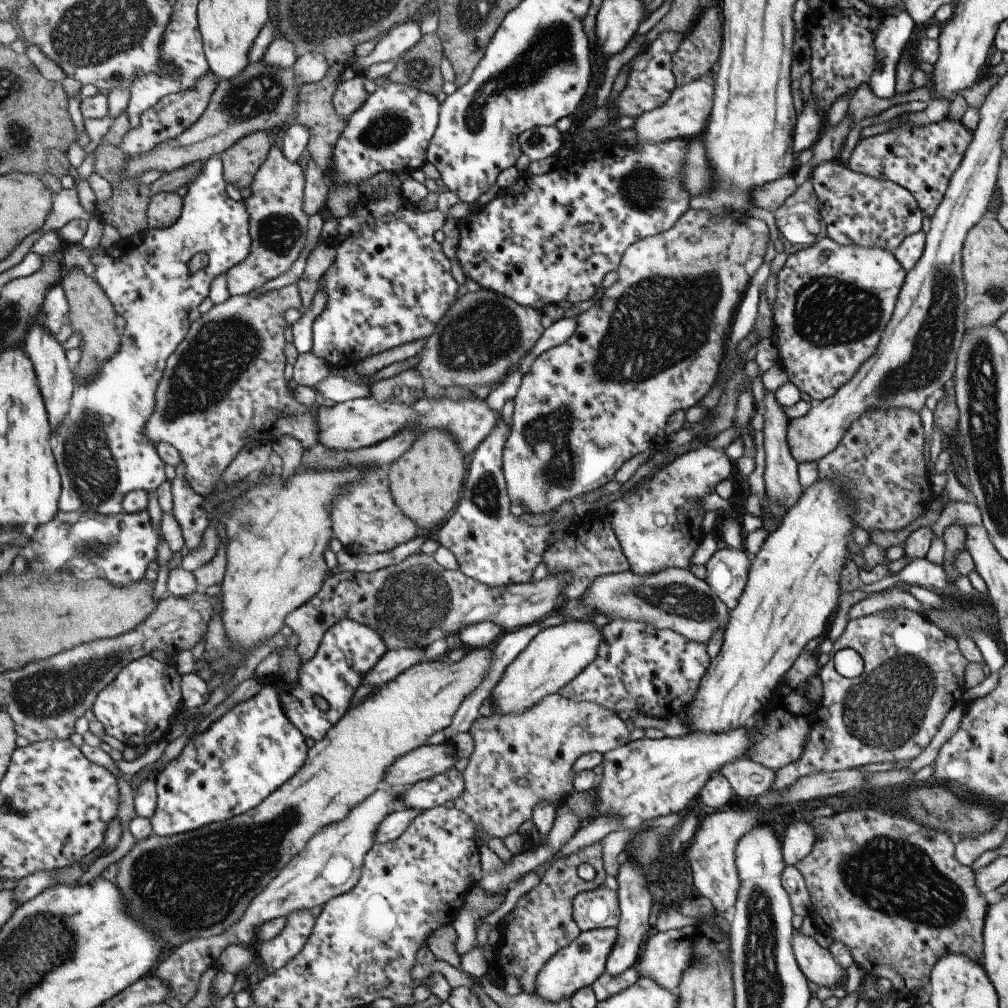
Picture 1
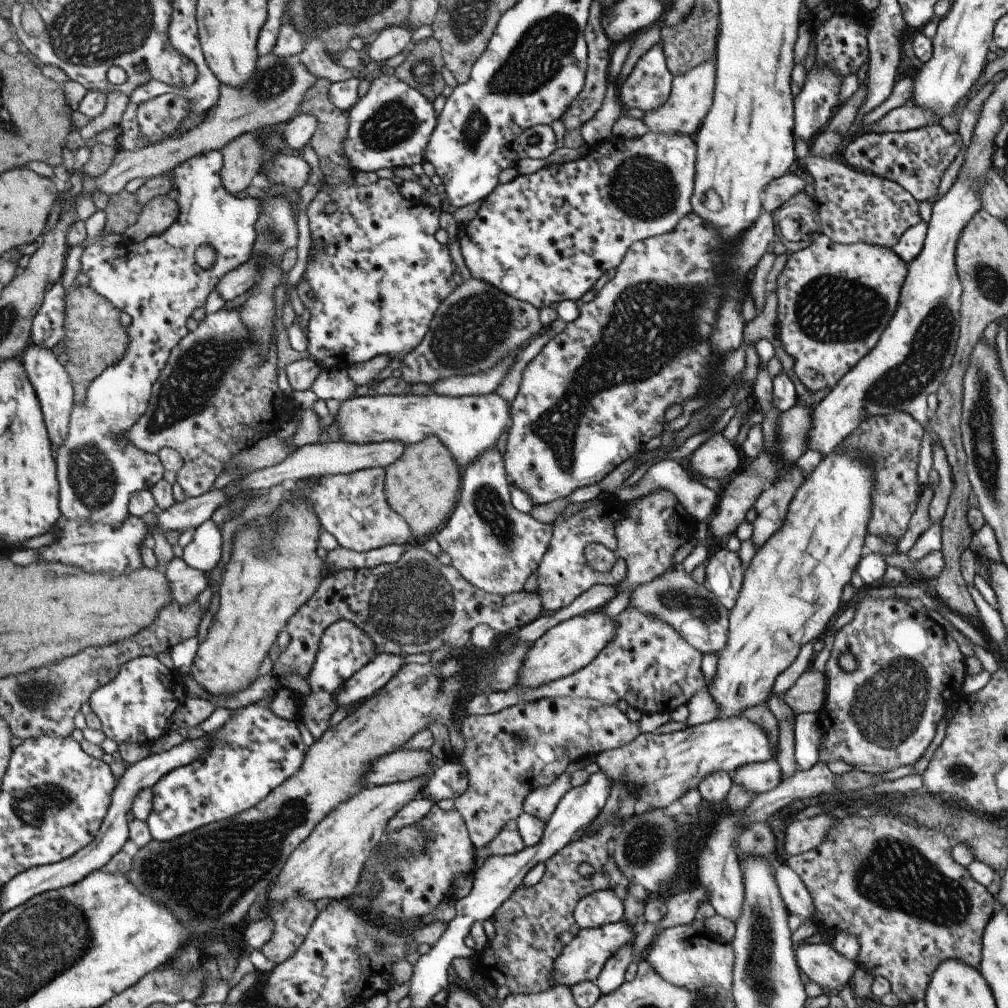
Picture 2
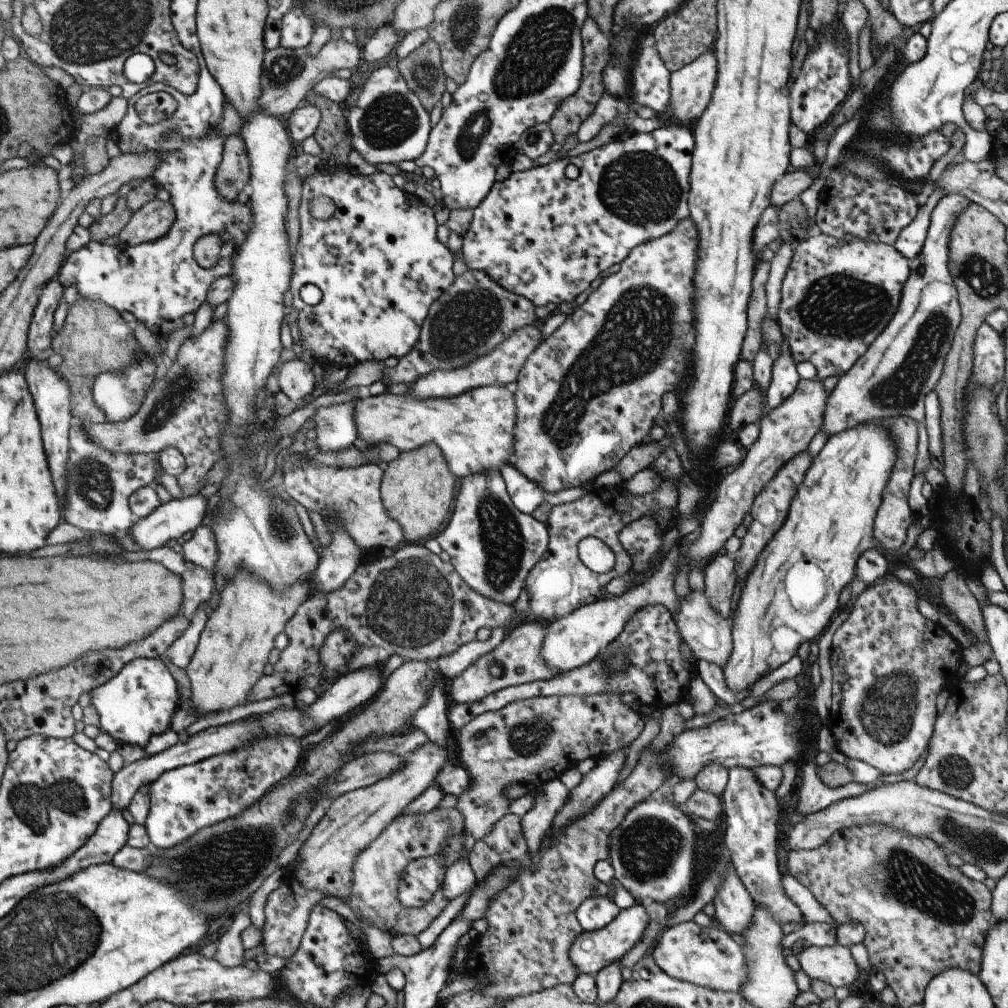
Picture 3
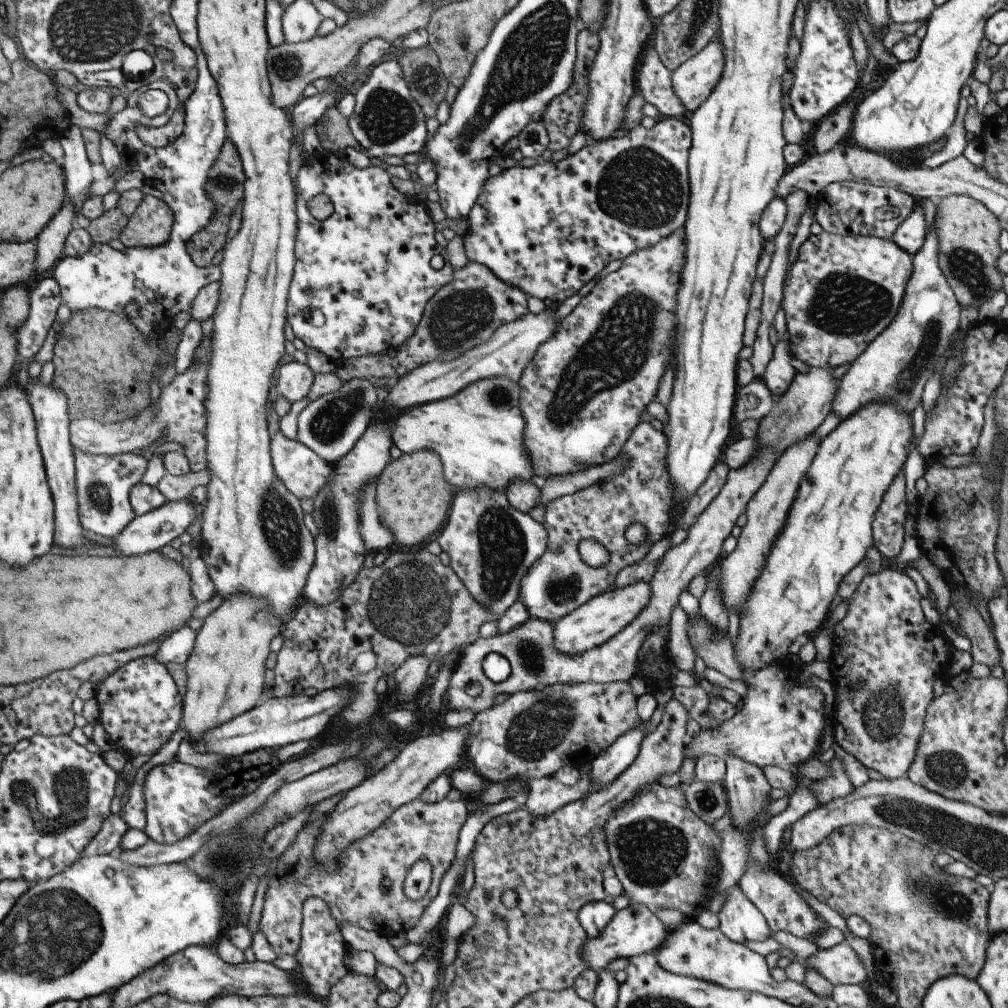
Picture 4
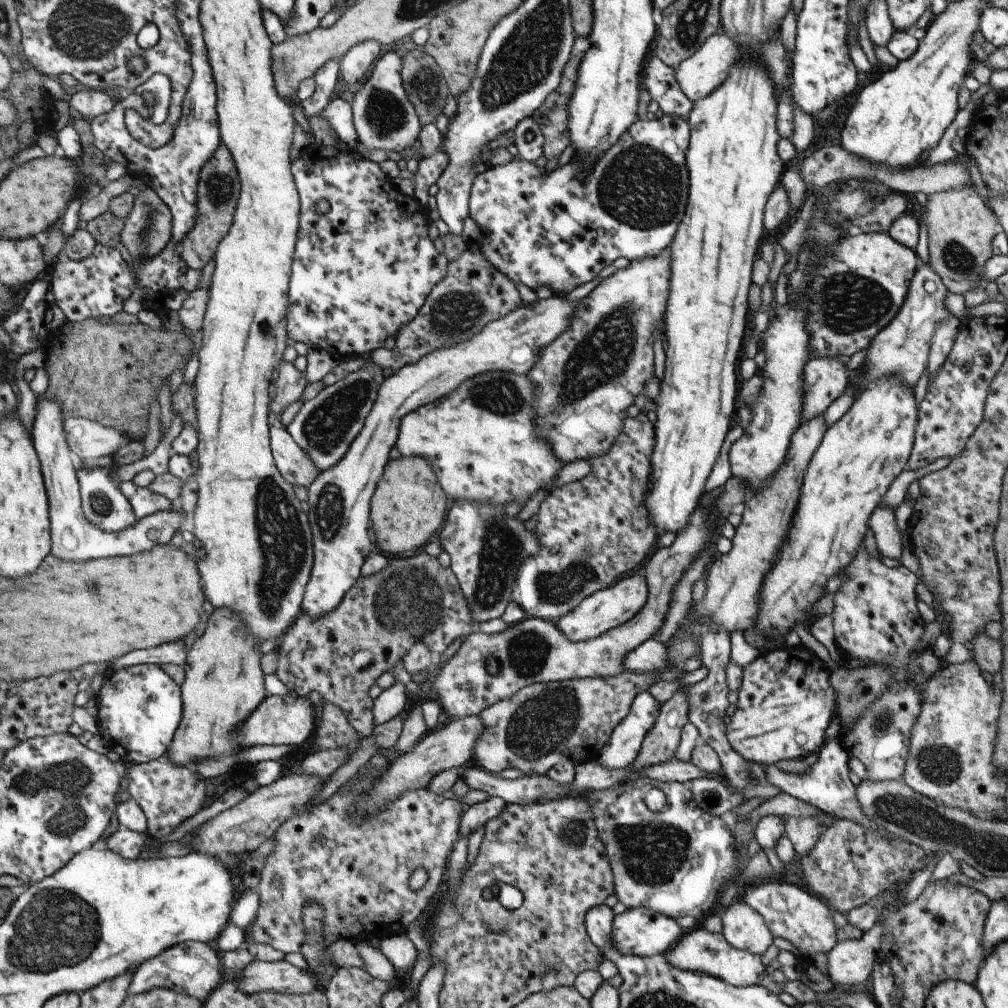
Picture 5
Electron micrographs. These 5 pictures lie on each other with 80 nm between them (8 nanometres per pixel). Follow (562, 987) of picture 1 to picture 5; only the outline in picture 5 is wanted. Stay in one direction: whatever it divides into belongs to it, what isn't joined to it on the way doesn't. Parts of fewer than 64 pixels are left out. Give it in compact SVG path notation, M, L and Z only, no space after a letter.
M647 907L626 908L621 914L613 917L610 928L610 944L618 953L648 957L664 953L678 942L685 932L675 922L666 916L650 911Z

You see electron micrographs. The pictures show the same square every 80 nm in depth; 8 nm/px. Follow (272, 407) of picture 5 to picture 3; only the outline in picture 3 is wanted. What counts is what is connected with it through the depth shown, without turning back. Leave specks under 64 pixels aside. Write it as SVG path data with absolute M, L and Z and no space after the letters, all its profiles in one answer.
M295 358L279 368L277 384L280 391L296 404L313 390L315 378L310 367L302 358Z

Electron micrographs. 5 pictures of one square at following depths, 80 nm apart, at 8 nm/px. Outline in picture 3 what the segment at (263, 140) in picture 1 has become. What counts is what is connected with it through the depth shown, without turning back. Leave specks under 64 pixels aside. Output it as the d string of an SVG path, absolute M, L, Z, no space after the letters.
M229 135L222 144L222 159L215 171L214 185L226 201L235 201L235 196L248 184L250 162L243 139Z

